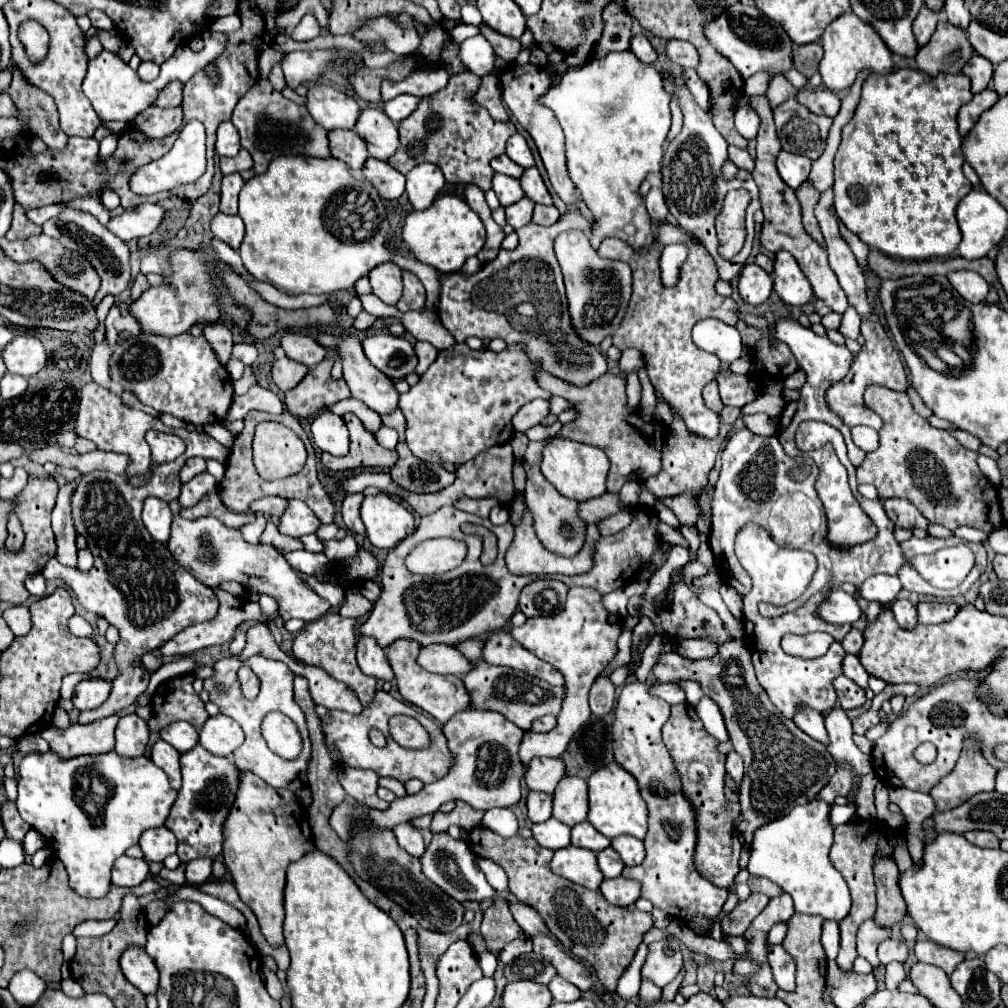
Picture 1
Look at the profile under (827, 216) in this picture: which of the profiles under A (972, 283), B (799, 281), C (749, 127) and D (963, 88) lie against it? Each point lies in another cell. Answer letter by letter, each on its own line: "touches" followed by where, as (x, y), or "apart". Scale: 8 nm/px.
A: apart
B: apart
C: apart
D: touches (833, 196)

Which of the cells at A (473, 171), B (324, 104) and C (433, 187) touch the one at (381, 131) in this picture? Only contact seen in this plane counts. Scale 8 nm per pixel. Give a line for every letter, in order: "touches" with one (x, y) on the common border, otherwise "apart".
A: touches (399, 142)
B: touches (357, 118)
C: apart

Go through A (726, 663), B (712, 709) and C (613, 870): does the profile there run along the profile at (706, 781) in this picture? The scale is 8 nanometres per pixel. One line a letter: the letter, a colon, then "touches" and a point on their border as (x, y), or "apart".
A: touches (736, 821)
B: touches (704, 725)
C: apart

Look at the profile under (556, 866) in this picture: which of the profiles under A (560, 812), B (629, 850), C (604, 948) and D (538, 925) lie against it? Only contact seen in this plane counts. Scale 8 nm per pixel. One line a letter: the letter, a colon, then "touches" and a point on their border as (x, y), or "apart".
A: apart
B: apart
C: touches (567, 878)
D: apart

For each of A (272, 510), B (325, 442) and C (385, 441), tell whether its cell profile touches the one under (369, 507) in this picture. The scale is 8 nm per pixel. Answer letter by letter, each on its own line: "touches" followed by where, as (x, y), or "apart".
A: apart
B: apart
C: apart

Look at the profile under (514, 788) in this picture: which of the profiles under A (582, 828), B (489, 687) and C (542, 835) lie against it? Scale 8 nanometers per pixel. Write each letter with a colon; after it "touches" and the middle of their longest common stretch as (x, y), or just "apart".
A: apart
B: touches (500, 714)
C: apart

